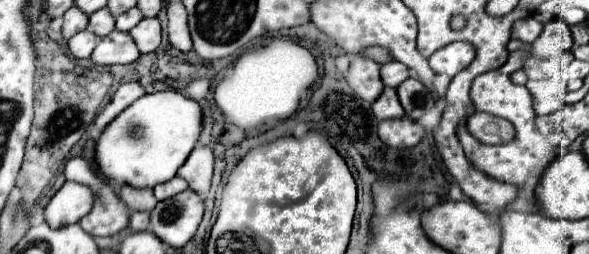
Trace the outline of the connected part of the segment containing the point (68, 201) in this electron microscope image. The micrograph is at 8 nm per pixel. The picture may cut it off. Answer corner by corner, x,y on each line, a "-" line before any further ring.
65,181
65,185
53,195
49,205
43,209
45,221
55,229
63,225
71,225
85,217
95,201
95,193
83,183

